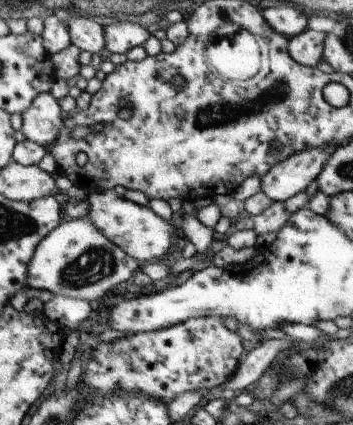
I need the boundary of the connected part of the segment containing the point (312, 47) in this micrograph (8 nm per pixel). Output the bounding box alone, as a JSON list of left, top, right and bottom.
[288,29,327,67]

